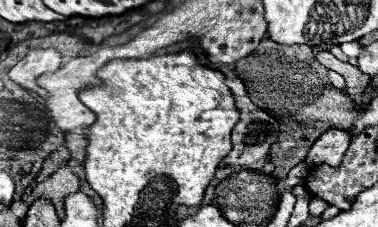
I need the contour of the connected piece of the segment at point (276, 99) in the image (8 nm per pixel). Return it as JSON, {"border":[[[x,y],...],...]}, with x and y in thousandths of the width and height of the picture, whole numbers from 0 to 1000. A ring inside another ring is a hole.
{"border":[[[706,163],[669,233],[616,286],[627,339],[648,366],[664,445],[696,489],[728,507],[743,542],[738,621],[712,665],[712,709],[728,727],[717,780],[743,797],[765,744],[807,709],[817,648],[865,568],[923,568],[950,515],[950,480],[923,480],[923,427],[870,374],[865,304],[833,260],[833,207],[817,198],[733,198]]]}

